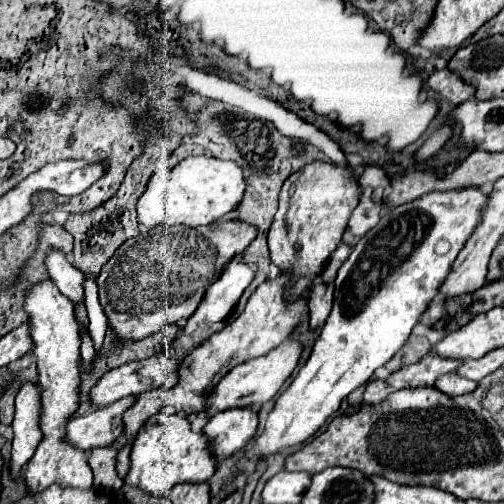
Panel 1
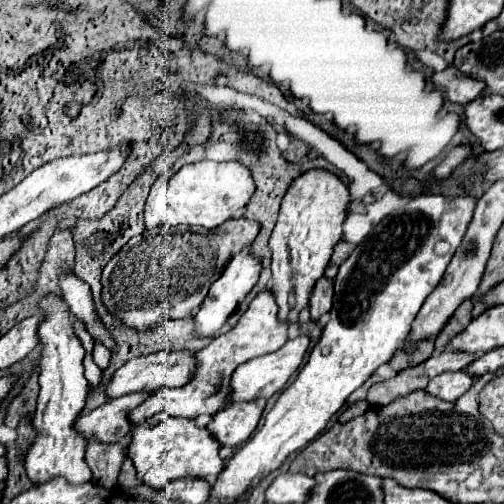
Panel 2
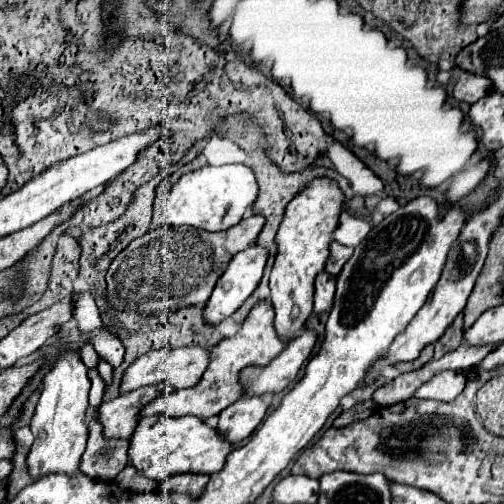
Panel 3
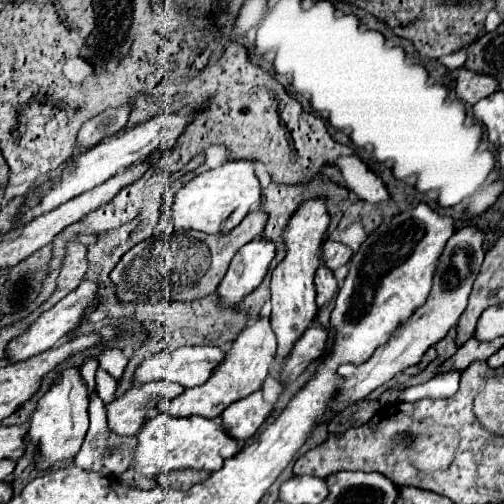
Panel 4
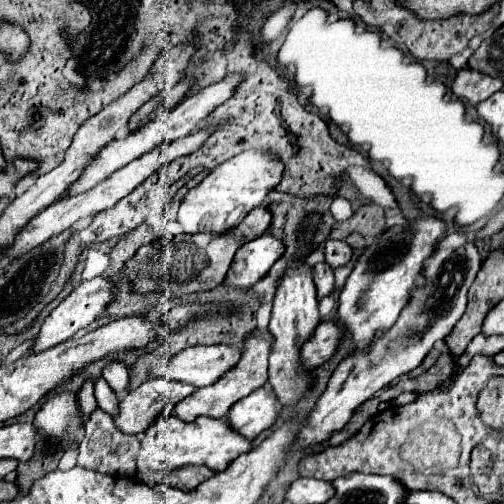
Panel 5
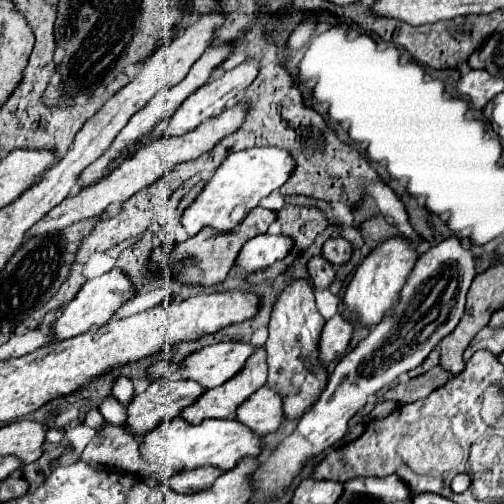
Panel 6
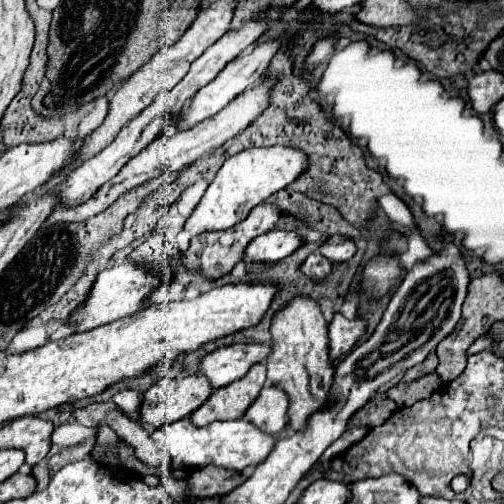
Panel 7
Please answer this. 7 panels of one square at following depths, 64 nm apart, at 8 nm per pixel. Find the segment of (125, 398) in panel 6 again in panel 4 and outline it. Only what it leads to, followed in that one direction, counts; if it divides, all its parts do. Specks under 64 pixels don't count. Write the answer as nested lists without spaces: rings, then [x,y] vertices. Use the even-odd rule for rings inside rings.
[[[100,348],[100,368],[114,376],[118,382],[124,374],[128,358],[122,354],[120,348]]]

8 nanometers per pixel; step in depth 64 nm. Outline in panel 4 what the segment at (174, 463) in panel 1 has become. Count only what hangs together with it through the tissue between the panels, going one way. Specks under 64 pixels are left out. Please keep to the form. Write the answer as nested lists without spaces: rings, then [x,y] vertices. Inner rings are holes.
[[[162,412],[154,418],[148,418],[136,438],[138,438],[138,448],[134,454],[134,470],[140,472],[142,476],[156,476],[178,468],[216,472],[222,468],[226,458],[242,450],[240,442],[228,436],[222,424],[216,424],[214,420],[202,416],[174,418]]]

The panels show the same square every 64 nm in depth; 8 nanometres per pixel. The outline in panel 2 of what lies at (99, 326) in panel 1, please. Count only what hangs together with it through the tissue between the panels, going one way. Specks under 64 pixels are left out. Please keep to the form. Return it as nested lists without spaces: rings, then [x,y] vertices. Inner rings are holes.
[[[96,344],[94,346],[94,354],[92,356],[94,356],[94,362],[98,364],[98,368],[106,370],[110,366],[110,352],[102,344]]]

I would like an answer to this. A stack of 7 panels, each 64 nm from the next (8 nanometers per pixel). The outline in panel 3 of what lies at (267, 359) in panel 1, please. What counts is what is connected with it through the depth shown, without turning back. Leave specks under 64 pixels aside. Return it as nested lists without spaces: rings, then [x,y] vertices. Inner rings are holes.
[[[306,328],[298,338],[290,340],[284,350],[268,364],[268,368],[250,366],[242,372],[242,384],[248,388],[248,396],[262,396],[264,392],[284,390],[300,372],[316,346],[318,334]]]

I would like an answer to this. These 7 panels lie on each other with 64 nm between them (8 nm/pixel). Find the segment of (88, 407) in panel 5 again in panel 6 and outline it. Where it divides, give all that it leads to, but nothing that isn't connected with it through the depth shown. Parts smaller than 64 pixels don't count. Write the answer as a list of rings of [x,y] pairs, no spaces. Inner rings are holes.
[[[93,408],[87,412],[84,424],[91,426],[95,430],[99,430],[103,427],[104,423],[105,420],[98,409]]]

